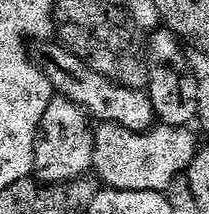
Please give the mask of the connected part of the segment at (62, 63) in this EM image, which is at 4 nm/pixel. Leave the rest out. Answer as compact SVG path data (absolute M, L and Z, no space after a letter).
M51 43L46 45L48 48L43 56L41 71L56 97L68 100L82 108L92 121L99 124L116 124L130 132L147 132L156 127L153 102L146 91L126 88L113 83L109 78L101 78L101 74L89 70L85 62L81 62L81 58L77 58L58 43Z

